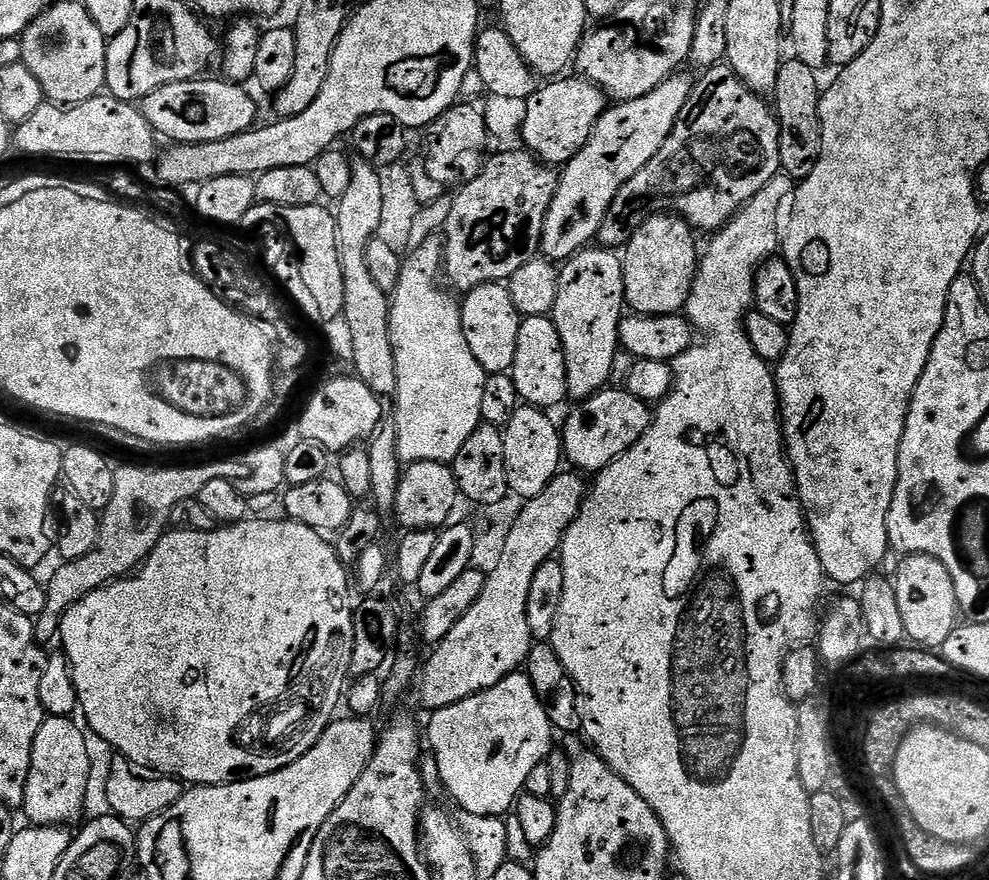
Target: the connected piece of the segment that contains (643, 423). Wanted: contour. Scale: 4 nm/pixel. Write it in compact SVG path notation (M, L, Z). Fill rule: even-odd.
M620 386L606 387L590 398L579 401L575 407L576 409L565 418L564 424L562 420L562 456L567 463L569 460L573 464L569 464L573 469L584 474L599 474L606 466L610 466L610 462L626 454L626 450L630 450L630 446L634 446L634 442L638 442L638 438L646 434L654 415L653 409L645 401L634 398L634 394Z

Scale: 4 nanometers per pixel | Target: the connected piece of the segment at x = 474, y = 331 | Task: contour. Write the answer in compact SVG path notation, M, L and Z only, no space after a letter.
M507 283L483 284L470 289L460 304L460 313L462 314L462 334L466 334L466 343L470 346L474 358L478 358L478 366L482 366L489 374L511 373L514 350L518 350L518 330L522 317L520 311L514 306L514 301L510 298Z

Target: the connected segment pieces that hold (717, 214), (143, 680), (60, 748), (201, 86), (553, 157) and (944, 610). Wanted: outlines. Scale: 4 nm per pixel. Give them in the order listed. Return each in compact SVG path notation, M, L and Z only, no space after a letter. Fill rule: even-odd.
M727 63L715 64L701 76L704 77L693 83L690 98L686 98L686 106L682 106L682 114L678 114L674 130L670 138L666 138L662 150L658 150L658 154L654 154L654 158L650 158L650 162L646 162L646 166L642 166L642 170L638 170L638 174L626 182L626 186L622 186L622 190L618 190L598 233L599 243L603 247L623 249L632 236L634 226L639 225L649 211L648 207L681 216L701 233L715 233L736 215L741 206L750 202L750 198L754 198L754 194L758 194L758 190L762 190L770 178L781 171L778 150L780 127L773 109L769 105L767 108L765 101L751 92Z
M245 518L237 522L237 524L226 524L223 526L213 527L211 530L201 530L191 526L180 526L175 530L165 531L160 541L152 548L152 552L148 555L143 564L131 573L127 578L122 580L113 580L110 584L103 584L98 590L94 590L90 594L86 594L78 602L74 602L64 615L60 618L60 630L58 640L61 640L62 651L68 660L68 665L72 671L74 678L74 690L76 691L76 702L79 711L84 711L83 723L90 729L91 735L97 736L100 740L105 740L112 748L117 748L119 755L123 759L129 760L131 764L141 770L147 770L152 774L162 776L172 776L175 780L179 780L188 786L199 786L202 784L233 784L235 780L246 780L250 776L265 776L271 772L282 770L286 766L290 766L290 762L294 762L298 758L302 758L302 754L306 754L318 742L318 738L322 738L322 734L332 723L337 715L336 707L341 707L342 697L346 692L346 685L349 683L350 675L348 667L350 666L351 650L354 648L354 622L353 609L354 600L348 597L348 584L350 588L350 572L342 563L337 554L335 547L321 533L314 531L310 526L302 526L298 522L287 518L279 518L280 520L268 520L272 518Z
M48 716L34 738L22 809L29 825L41 828L72 826L84 812L88 779L92 776L92 756L88 753L89 737L85 729L74 721L72 716Z
M208 78L179 80L158 86L158 90L139 101L139 110L157 137L164 139L165 136L168 142L178 144L218 142L222 138L234 138L234 134L242 134L257 123L256 104L244 86L224 78L204 79Z
M572 74L569 80L556 78L545 86L537 87L533 96L528 97L525 106L525 120L522 122L519 139L523 147L537 160L549 166L569 164L586 146L592 125L609 107L610 101L602 89L591 80Z
M905 556L899 562L901 564L896 568L894 583L905 637L925 650L943 649L946 638L950 638L958 623L954 582L946 566L932 556Z

